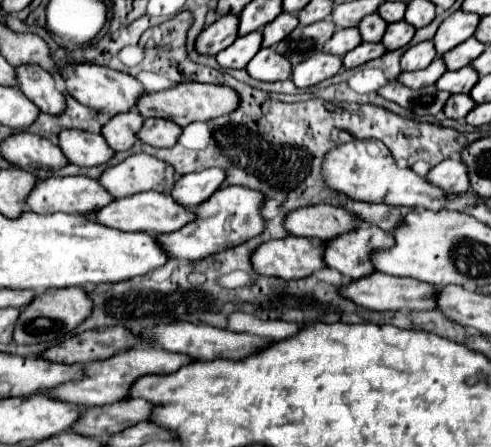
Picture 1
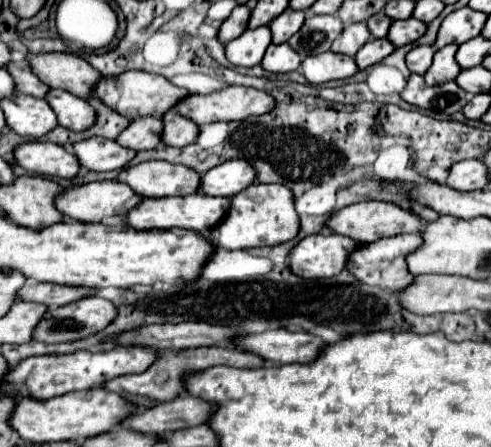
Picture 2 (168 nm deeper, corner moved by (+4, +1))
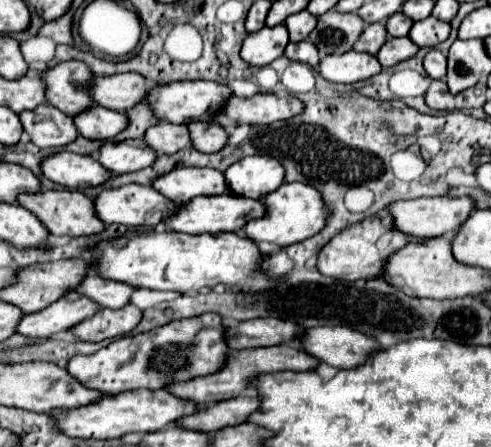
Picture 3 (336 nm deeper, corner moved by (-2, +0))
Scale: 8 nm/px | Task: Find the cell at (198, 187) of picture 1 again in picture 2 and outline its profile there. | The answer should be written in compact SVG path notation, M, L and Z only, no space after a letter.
M245 159L225 161L203 175L201 191L215 197L233 197L253 185L257 179L257 171Z

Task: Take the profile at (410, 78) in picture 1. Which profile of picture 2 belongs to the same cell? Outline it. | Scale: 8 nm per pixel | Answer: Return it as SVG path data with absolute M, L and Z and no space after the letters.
M445 45L443 49L437 49L437 53L433 57L433 65L425 73L425 83L443 85L447 81L457 79L457 75L461 73L461 67L459 67L459 63L455 59L457 49L459 49L457 45Z

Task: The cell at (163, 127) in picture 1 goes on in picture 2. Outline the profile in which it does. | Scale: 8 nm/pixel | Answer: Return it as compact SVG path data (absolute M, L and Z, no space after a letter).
M177 109L167 111L163 117L163 123L165 123L163 143L169 147L187 147L187 145L193 145L199 137L199 125L183 117Z

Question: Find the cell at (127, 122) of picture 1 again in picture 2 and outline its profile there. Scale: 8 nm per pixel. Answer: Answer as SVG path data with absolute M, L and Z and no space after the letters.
M156 115L135 119L131 125L117 137L117 143L123 147L141 151L141 149L155 149L161 143L163 133L163 121Z

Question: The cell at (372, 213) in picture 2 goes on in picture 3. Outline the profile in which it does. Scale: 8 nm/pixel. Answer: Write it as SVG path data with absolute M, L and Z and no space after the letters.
M437 196L437 198L417 198L417 200L405 200L405 202L395 202L389 204L387 214L393 218L393 228L401 230L407 236L417 236L417 238L431 238L431 236L441 236L441 234L451 234L453 230L459 228L459 224L475 210L475 204L471 198L449 198L449 196Z

